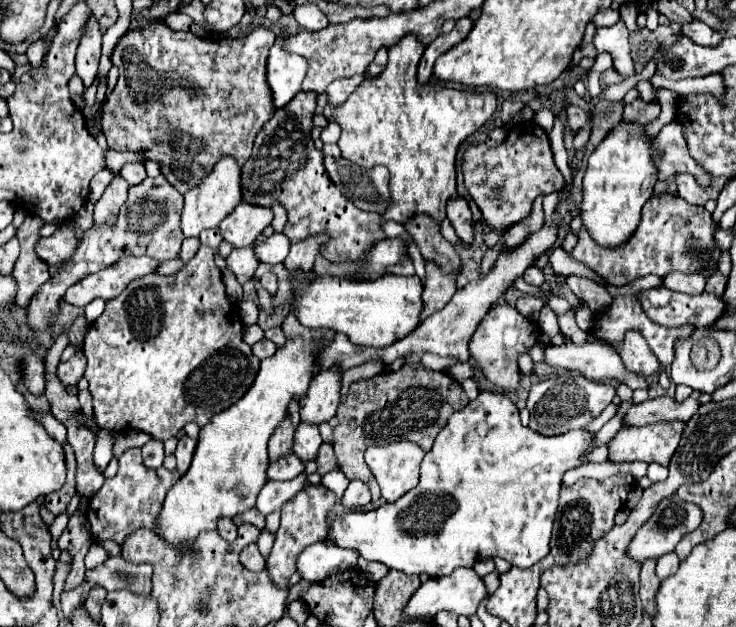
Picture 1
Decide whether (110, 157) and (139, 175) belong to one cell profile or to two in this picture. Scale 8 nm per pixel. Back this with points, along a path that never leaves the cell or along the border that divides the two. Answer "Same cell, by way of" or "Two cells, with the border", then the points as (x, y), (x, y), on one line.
Two cells, with the border (120, 174), (122, 168), (124, 167), (124, 164), (140, 163), (145, 165)

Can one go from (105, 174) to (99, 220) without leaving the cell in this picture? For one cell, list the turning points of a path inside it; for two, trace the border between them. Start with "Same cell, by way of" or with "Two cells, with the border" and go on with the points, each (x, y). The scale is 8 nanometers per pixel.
Two cells, with the border (95, 205), (96, 202), (100, 200), (102, 194), (104, 194), (104, 190), (106, 190), (106, 188), (110, 185), (110, 182), (112, 182), (115, 176)

